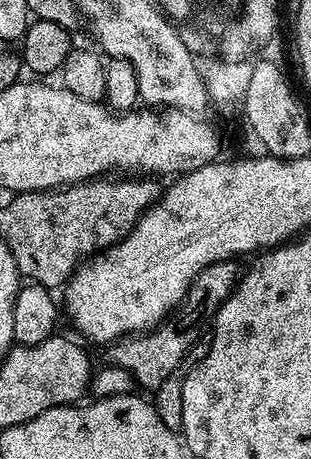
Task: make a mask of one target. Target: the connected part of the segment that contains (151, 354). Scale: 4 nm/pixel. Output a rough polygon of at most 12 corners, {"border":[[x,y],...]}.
{"border":[[217,261],[158,327],[124,337],[110,362],[154,389],[179,371],[203,318],[237,282]]}

